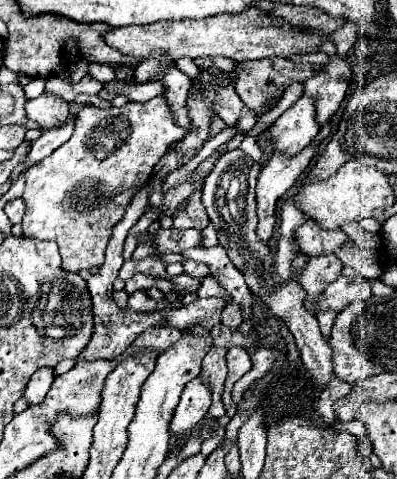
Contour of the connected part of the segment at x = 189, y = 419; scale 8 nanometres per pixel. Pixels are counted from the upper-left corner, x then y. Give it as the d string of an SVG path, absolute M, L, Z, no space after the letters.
M198 378L186 384L180 402L170 420L170 432L176 438L186 438L192 428L206 416L210 408L210 388Z

